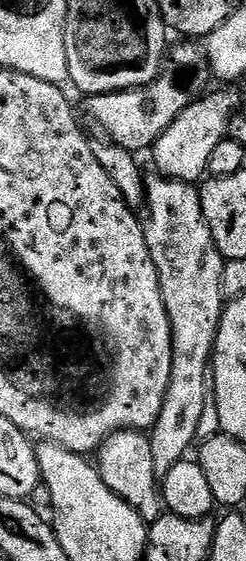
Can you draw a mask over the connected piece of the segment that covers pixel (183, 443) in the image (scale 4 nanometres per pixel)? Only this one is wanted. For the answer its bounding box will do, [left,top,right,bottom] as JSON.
[144,174,226,477]

